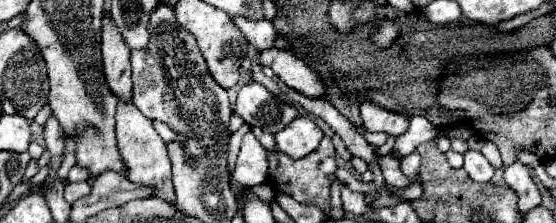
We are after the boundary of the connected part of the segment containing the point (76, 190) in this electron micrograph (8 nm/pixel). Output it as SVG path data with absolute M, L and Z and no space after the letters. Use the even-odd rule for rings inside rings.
M67 182L67 184L65 184L65 200L67 200L69 204L73 204L73 202L79 200L81 196L89 194L89 190L91 190L91 186L89 186L87 182Z

